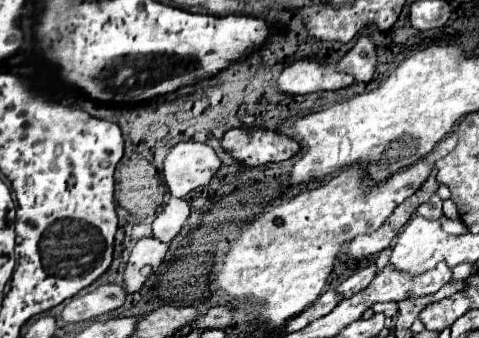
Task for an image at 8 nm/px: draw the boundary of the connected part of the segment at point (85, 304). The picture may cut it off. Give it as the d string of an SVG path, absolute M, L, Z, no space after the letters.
M105 284L89 294L77 294L65 302L63 320L65 322L83 322L101 314L109 314L125 304L125 290L117 284Z

